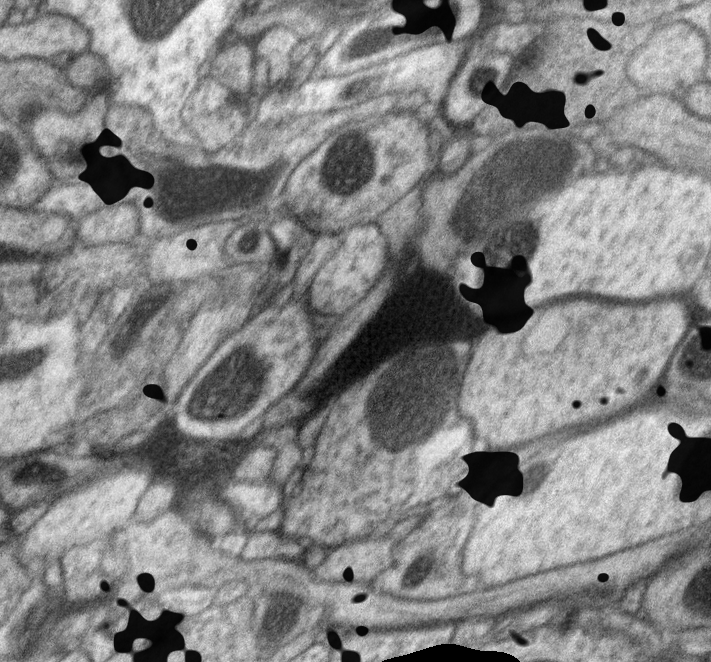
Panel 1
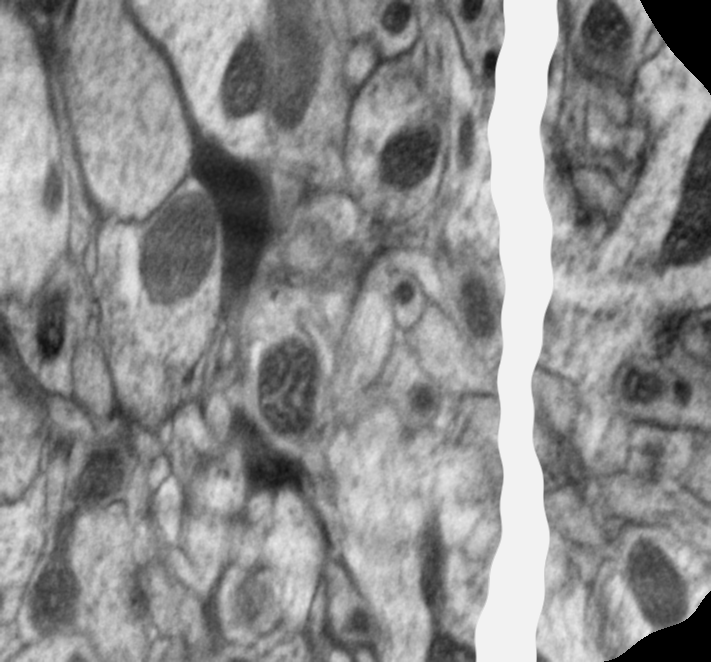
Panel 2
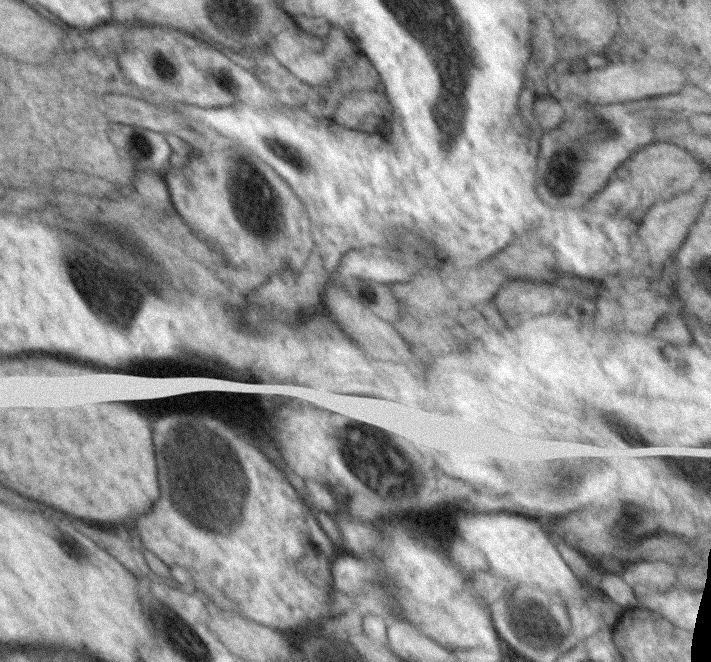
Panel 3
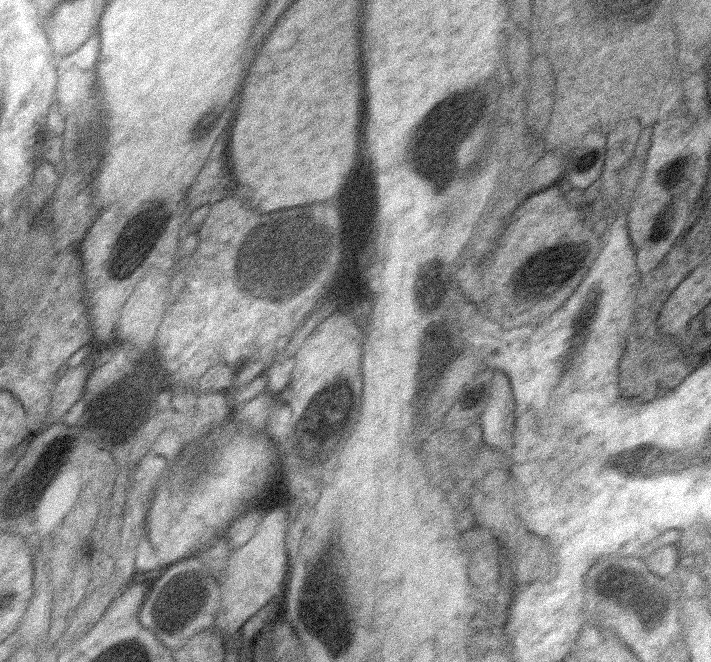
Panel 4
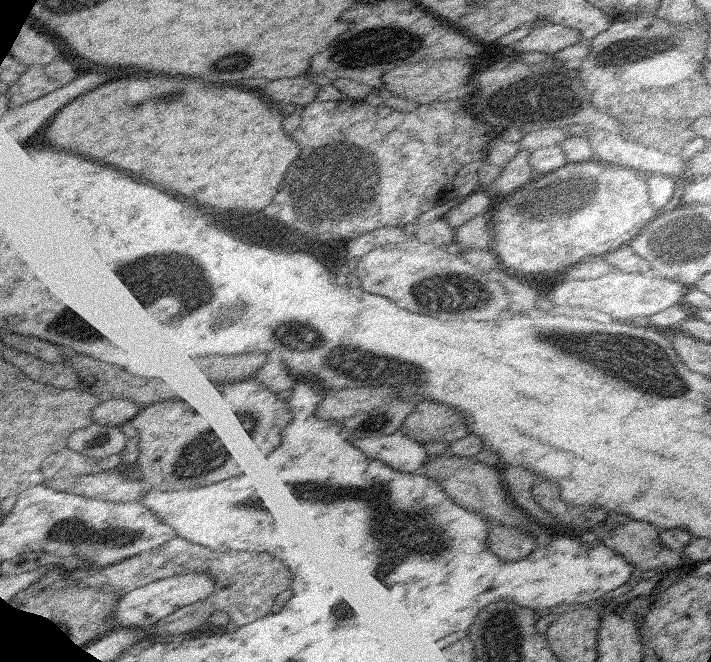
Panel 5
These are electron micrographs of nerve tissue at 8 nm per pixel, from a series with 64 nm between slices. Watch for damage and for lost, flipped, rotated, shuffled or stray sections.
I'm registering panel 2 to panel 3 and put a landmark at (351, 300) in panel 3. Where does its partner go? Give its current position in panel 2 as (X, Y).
(391, 279)

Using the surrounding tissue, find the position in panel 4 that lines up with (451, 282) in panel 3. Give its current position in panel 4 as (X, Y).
(488, 482)

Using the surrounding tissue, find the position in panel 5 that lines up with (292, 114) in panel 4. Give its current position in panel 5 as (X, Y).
(201, 133)

